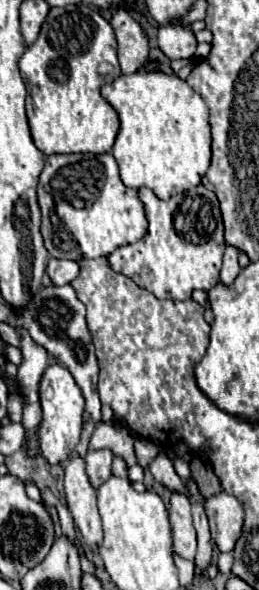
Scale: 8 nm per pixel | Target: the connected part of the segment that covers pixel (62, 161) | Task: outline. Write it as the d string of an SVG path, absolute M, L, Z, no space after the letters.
M112 153L50 155L40 173L38 203L42 209L44 245L56 259L106 257L116 247L136 243L148 227L138 193L120 181Z

